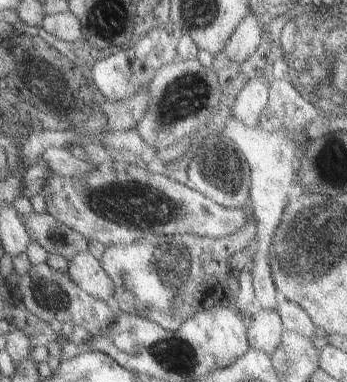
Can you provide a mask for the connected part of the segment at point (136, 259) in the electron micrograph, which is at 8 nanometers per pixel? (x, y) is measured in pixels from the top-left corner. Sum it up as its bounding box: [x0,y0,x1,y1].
[99,215,255,332]

